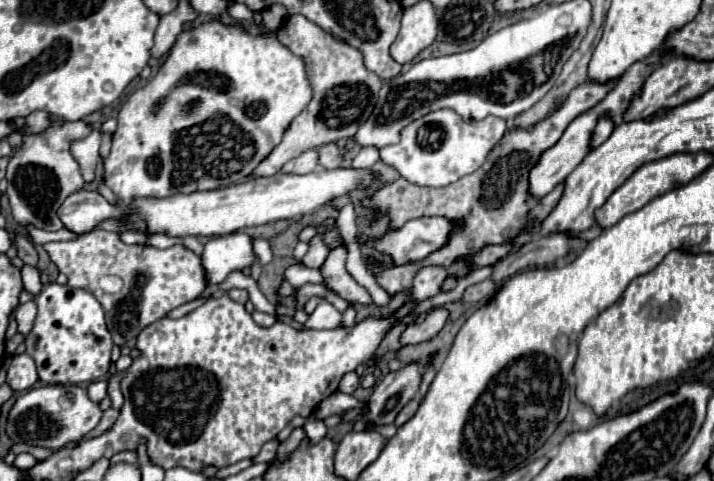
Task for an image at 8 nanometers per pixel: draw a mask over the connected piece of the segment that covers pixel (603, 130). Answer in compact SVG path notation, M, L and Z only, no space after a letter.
M600 119L598 121L598 127L596 127L596 133L594 133L592 147L598 147L598 143L604 143L610 137L612 129L614 129L614 125L610 123L610 119Z

